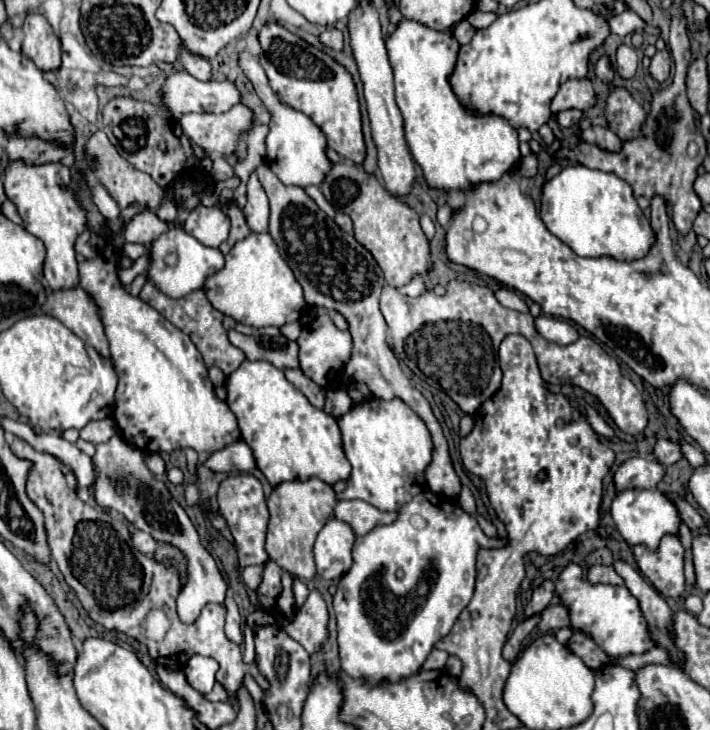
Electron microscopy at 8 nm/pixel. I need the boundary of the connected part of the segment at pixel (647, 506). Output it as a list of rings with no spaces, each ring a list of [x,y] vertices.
[[[624,489],[624,491],[618,491],[612,499],[610,513],[612,513],[612,519],[616,523],[616,529],[630,545],[644,543],[648,549],[656,549],[660,539],[666,533],[678,533],[678,523],[680,523],[678,511],[676,511],[676,507],[672,507],[672,501],[664,493],[660,493],[658,489]]]

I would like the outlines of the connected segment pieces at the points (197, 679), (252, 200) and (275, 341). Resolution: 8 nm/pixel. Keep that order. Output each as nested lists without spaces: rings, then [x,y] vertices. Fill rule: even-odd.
[[[192,655],[190,661],[186,663],[186,679],[188,683],[200,691],[200,693],[210,693],[212,685],[214,685],[214,675],[218,671],[218,663],[212,657],[204,657],[204,655]]]
[[[254,173],[250,175],[250,181],[246,185],[246,195],[248,195],[248,201],[242,209],[242,213],[246,217],[248,227],[254,233],[268,231],[268,197]]]
[[[234,329],[228,331],[228,339],[234,347],[242,349],[248,361],[268,361],[278,369],[298,369],[298,345],[286,337],[248,337]]]

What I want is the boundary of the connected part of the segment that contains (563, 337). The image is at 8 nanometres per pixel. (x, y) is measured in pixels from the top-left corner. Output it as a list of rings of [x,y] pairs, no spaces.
[[[546,315],[536,317],[536,329],[542,337],[558,345],[570,345],[578,339],[578,331],[574,325],[554,319],[554,317],[546,317]]]

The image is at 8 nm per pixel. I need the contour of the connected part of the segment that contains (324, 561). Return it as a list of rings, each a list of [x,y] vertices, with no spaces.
[[[334,517],[328,519],[314,545],[316,573],[324,579],[342,577],[352,565],[354,539],[356,535],[348,523]]]

